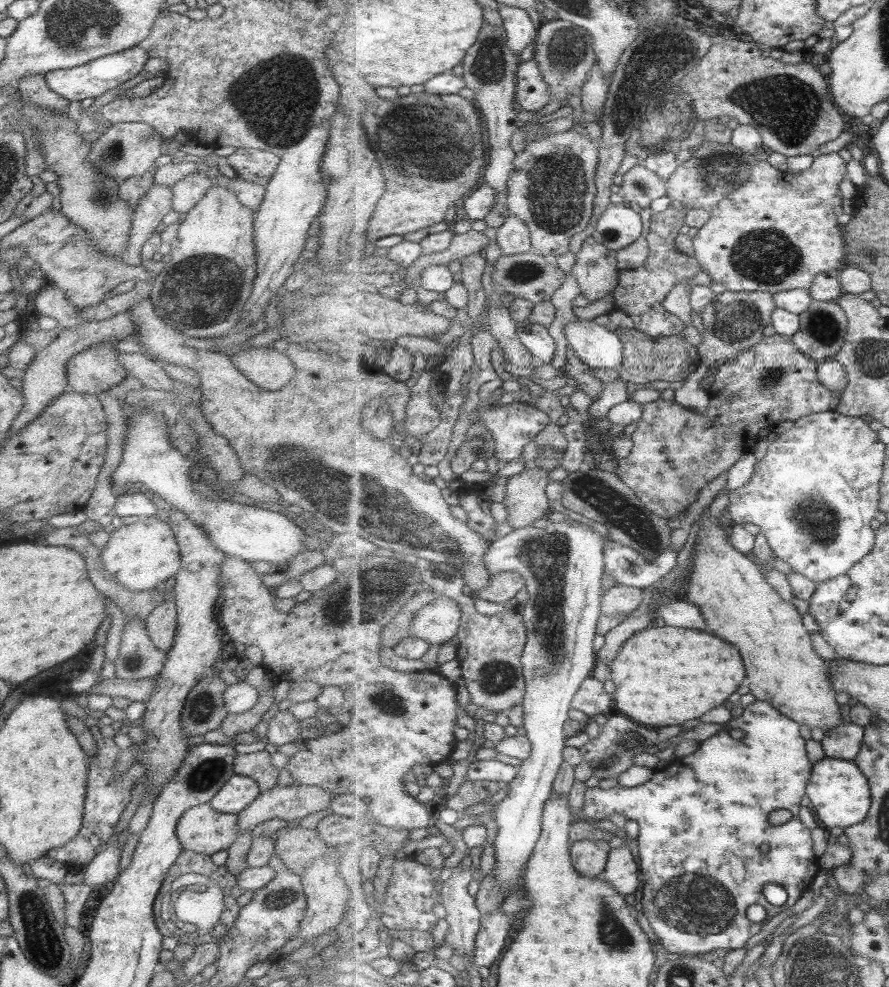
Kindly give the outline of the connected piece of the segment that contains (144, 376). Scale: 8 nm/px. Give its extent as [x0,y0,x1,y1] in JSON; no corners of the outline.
[117,351,174,391]

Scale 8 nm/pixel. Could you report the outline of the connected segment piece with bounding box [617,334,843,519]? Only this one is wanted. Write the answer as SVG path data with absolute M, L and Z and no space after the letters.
M782 334L765 336L760 343L718 368L716 381L712 383L709 392L712 402L706 415L696 413L677 401L661 398L645 404L644 416L632 435L634 450L628 458L620 461L617 474L639 493L644 506L656 515L668 519L678 518L694 502L698 502L700 490L704 490L724 472L732 470L740 458L752 453L756 442L762 439L762 430L771 428L780 431L811 414L838 410L843 398L820 380L819 365L820 362L805 356L798 349L793 337Z

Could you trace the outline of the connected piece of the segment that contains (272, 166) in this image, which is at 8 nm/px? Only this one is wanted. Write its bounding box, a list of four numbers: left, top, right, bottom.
[227,148,281,186]

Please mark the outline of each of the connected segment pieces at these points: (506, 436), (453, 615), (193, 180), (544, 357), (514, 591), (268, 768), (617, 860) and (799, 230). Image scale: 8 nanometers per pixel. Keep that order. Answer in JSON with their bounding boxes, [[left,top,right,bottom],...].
[[480,401,552,465],[411,596,463,644],[172,173,214,214],[518,322,558,363],[475,572,527,604],[233,751,279,792],[605,844,642,895],[695,152,849,295]]

